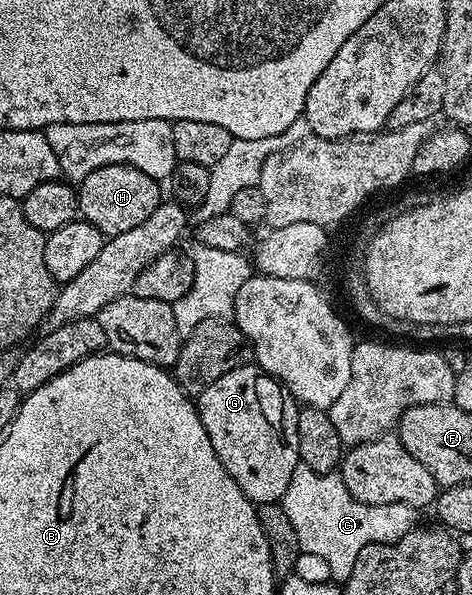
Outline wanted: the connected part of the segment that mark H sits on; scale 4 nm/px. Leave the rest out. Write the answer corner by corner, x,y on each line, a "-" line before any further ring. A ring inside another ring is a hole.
131,166
96,168
82,182
77,183
78,212
104,236
128,231
143,223
164,201
159,179
148,176

